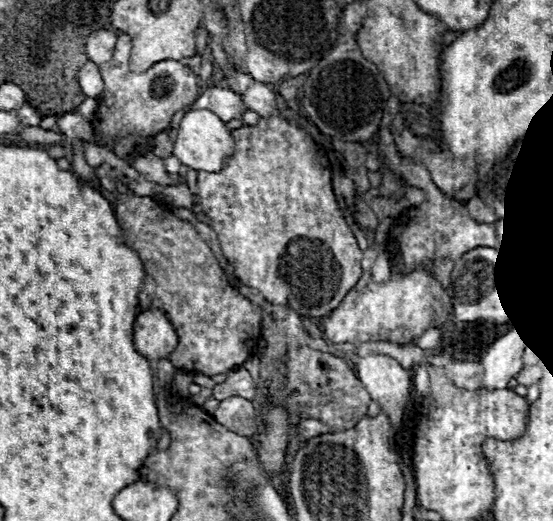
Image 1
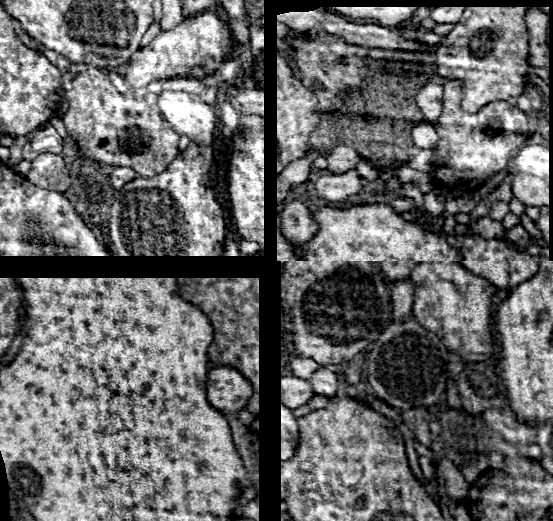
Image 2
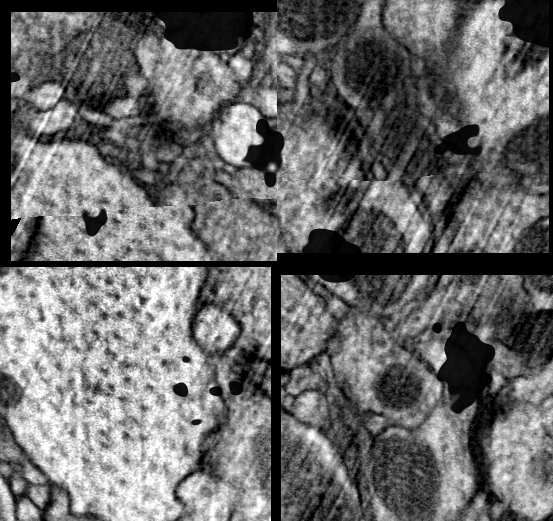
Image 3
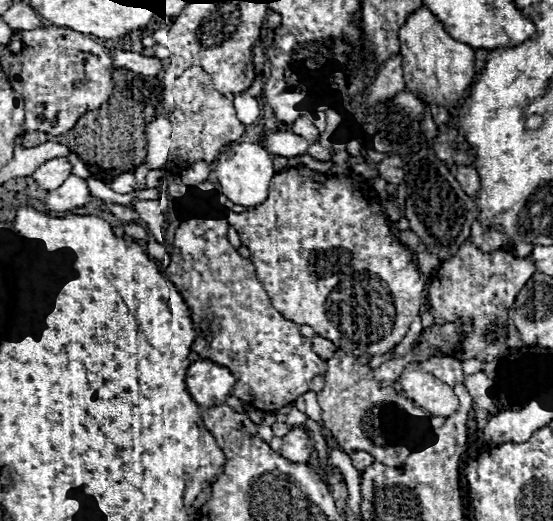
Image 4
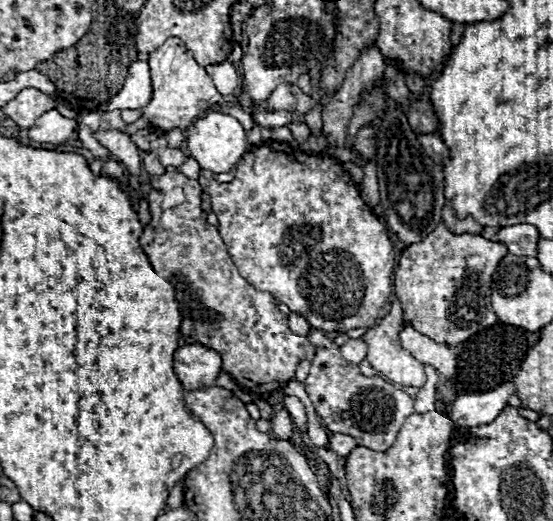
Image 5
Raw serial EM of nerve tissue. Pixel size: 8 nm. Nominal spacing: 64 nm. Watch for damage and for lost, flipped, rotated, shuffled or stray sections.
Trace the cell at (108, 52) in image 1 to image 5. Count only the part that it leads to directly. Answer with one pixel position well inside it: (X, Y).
(137, 92)

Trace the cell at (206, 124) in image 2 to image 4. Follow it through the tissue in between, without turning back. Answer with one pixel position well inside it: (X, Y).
(437, 398)

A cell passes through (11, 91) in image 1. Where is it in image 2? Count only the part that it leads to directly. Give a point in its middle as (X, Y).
(341, 158)

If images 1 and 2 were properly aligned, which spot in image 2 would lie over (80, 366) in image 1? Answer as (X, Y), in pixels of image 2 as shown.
(158, 426)

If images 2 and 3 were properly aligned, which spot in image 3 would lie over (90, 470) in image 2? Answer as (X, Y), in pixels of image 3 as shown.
(70, 389)

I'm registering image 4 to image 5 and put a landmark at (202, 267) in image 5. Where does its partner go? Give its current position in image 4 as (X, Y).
(229, 297)

